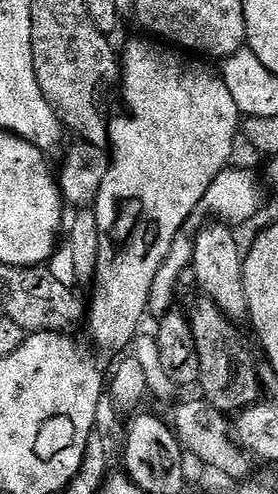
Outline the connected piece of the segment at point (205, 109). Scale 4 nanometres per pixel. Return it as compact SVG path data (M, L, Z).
M143 37L147 39L135 39L131 44L128 45L127 48L124 49L123 55L121 51L121 83L123 81L123 103L127 106L127 115L119 115L110 120L109 123L109 162L107 165L107 172L105 173L104 180L101 181L101 189L97 193L97 197L95 198L93 204L93 210L95 212L95 216L97 217L97 233L99 234L99 256L97 257L97 267L95 269L95 282L93 286L90 288L89 294L91 294L91 303L89 299L89 310L85 315L85 324L87 323L87 327L91 330L91 335L95 338L95 343L99 347L123 347L132 342L134 340L137 332L140 330L139 322L143 319L143 314L146 316L149 311L149 304L151 301L151 290L153 289L153 281L157 277L157 273L163 267L163 262L165 261L165 257L169 253L169 249L173 245L173 241L181 234L184 230L183 222L186 221L187 218L190 217L191 214L196 210L197 212L200 210L203 198L205 197L205 193L209 189L209 185L213 185L213 181L217 176L220 175L221 172L226 171L229 164L232 162L231 154L235 151L235 135L240 134L241 131L241 114L237 107L237 102L233 99L233 94L229 93L229 89L226 87L226 82L221 76L218 70L213 69L210 71L209 68L206 67L203 63L198 63L198 58L192 57L190 54L184 53L182 50L176 49L174 46L168 45L163 41L156 41L151 37Z

